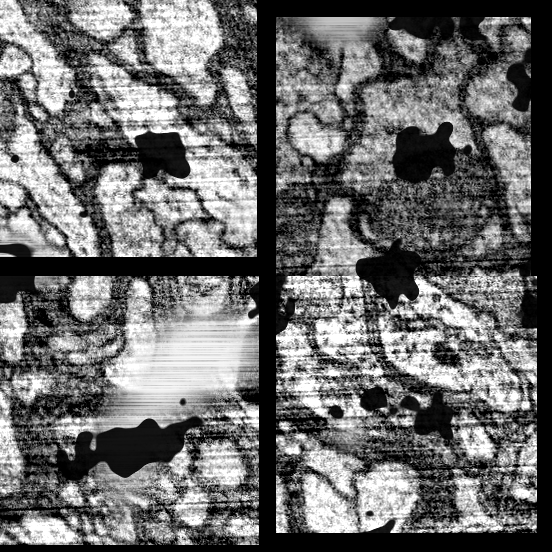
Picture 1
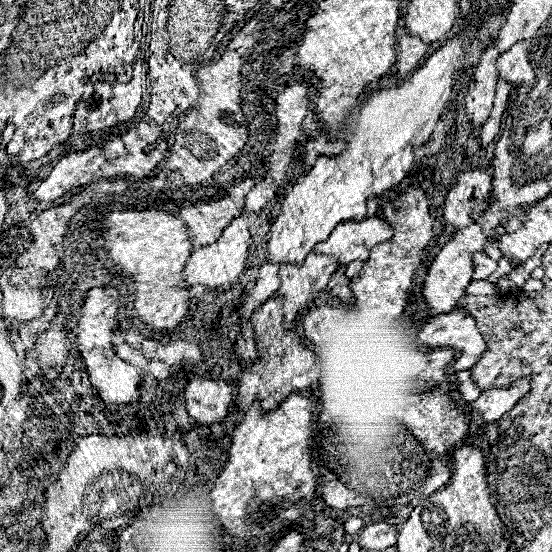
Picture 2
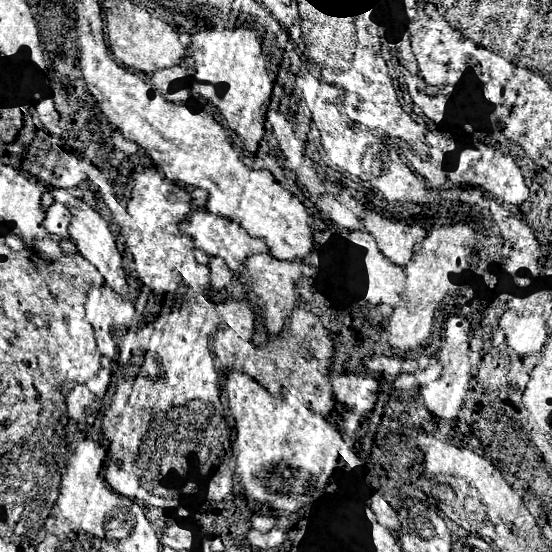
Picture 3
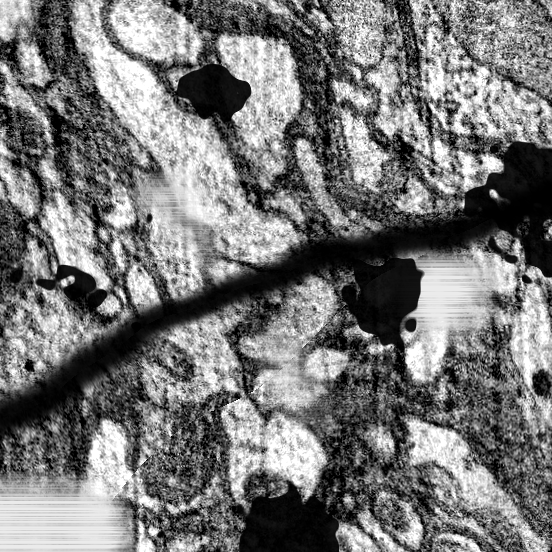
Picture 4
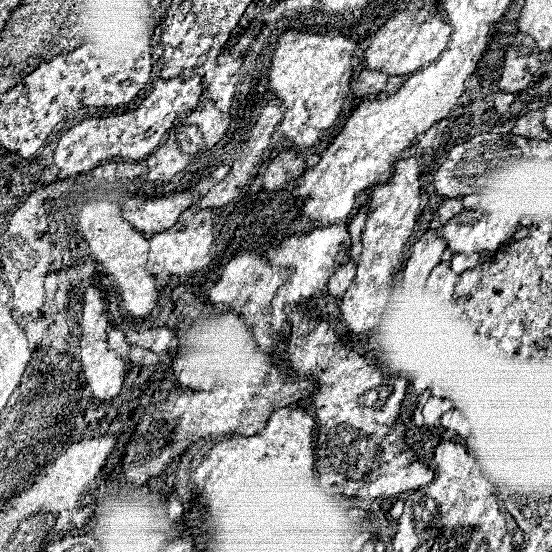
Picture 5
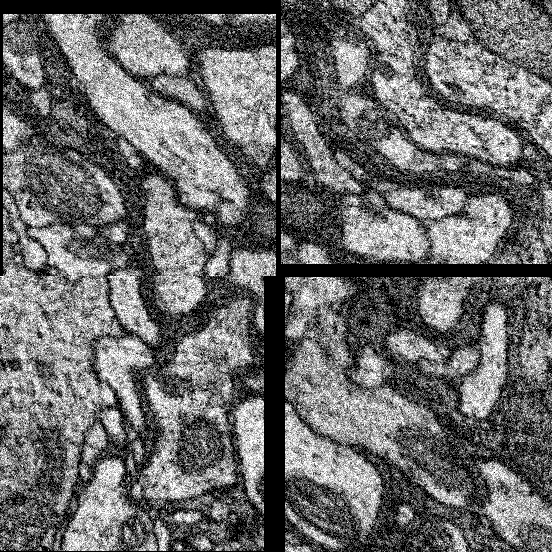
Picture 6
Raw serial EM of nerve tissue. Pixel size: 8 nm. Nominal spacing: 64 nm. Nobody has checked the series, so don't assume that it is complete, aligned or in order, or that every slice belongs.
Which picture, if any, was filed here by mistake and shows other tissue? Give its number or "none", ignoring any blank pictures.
none

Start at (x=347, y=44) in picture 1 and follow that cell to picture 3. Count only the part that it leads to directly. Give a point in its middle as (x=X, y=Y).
(x=105, y=311)

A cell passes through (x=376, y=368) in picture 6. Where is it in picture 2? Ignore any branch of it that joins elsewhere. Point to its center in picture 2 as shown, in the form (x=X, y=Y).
(x=207, y=402)

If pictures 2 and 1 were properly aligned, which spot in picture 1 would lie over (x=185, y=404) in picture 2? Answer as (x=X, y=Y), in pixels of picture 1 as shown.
(x=65, y=385)

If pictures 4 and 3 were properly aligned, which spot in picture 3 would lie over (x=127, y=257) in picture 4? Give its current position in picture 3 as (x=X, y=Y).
(x=76, y=208)

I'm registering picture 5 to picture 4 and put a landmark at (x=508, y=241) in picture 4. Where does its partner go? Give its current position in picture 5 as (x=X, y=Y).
(x=18, y=261)

